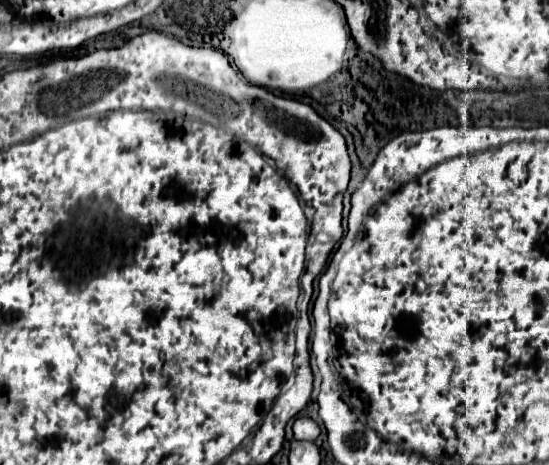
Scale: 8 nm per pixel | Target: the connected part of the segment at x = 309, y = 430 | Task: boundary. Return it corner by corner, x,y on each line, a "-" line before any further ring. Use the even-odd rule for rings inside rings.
298,417
294,421
294,439
298,441
316,441
320,435
320,427
310,417

